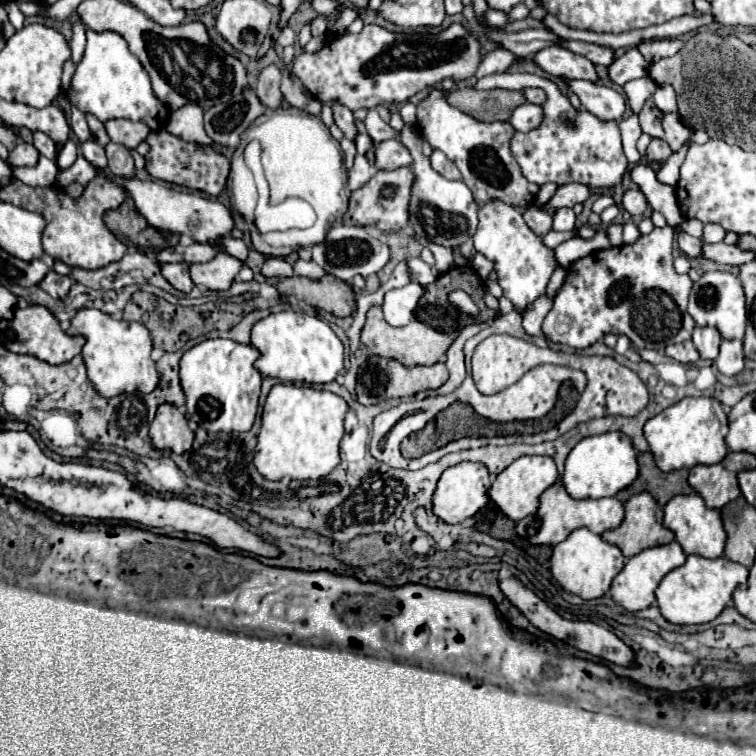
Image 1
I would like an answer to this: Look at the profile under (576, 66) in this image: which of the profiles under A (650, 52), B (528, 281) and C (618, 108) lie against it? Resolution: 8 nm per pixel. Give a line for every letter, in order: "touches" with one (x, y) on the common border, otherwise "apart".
A: apart
B: apart
C: touches (579, 79)

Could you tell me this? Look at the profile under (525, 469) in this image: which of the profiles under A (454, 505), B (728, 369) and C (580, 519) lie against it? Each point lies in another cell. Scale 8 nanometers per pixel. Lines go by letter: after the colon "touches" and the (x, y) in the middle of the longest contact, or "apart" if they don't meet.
A: touches (489, 489)
B: apart
C: touches (538, 501)

